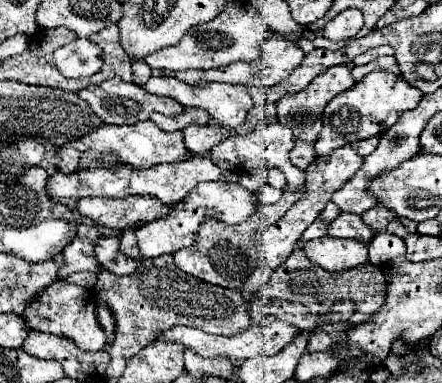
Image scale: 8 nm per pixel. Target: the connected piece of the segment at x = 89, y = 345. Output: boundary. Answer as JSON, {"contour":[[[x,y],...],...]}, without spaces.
{"contour":[[[56,281],[40,291],[34,301],[26,303],[26,311],[22,317],[26,319],[30,329],[70,337],[84,351],[100,351],[106,345],[106,333],[96,317],[96,303],[84,287]]]}

